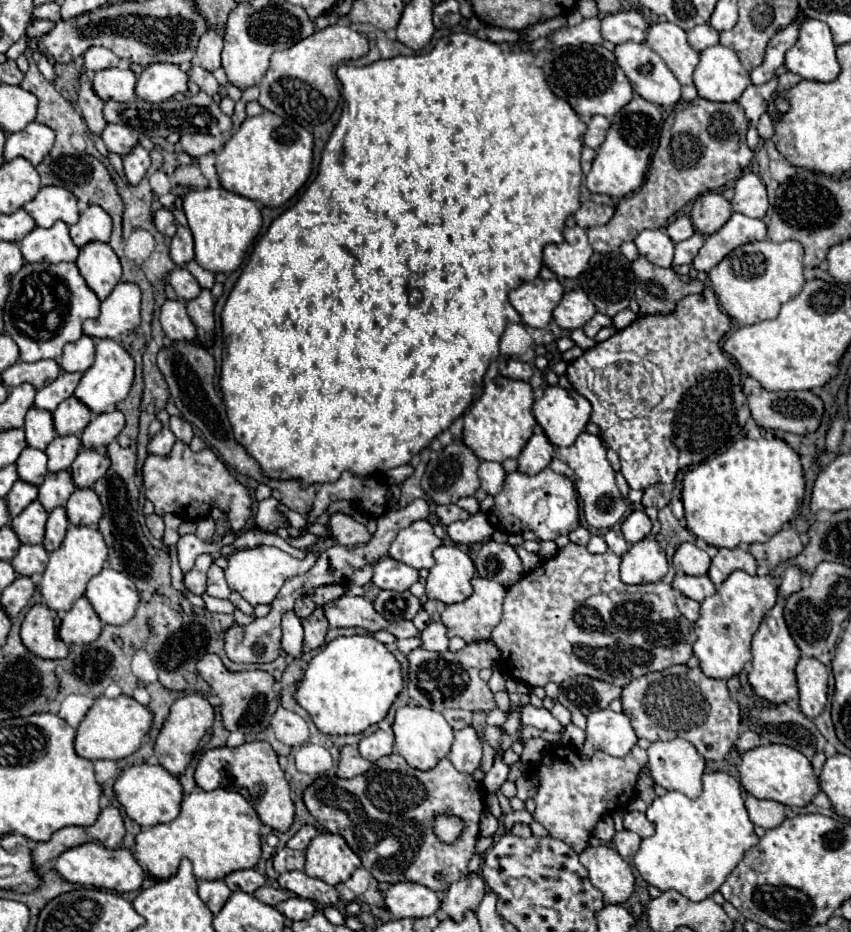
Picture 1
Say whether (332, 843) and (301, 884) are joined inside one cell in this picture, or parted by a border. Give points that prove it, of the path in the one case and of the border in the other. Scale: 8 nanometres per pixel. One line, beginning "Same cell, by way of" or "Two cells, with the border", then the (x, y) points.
Two cells, with the border (304, 871), (308, 876), (311, 876), (312, 878), (319, 878), (320, 880), (326, 882), (326, 884), (336, 887)

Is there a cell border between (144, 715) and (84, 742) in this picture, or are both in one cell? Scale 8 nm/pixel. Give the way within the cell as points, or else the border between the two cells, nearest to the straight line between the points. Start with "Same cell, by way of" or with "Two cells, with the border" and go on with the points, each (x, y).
Same cell, by way of (144, 718), (109, 730)

